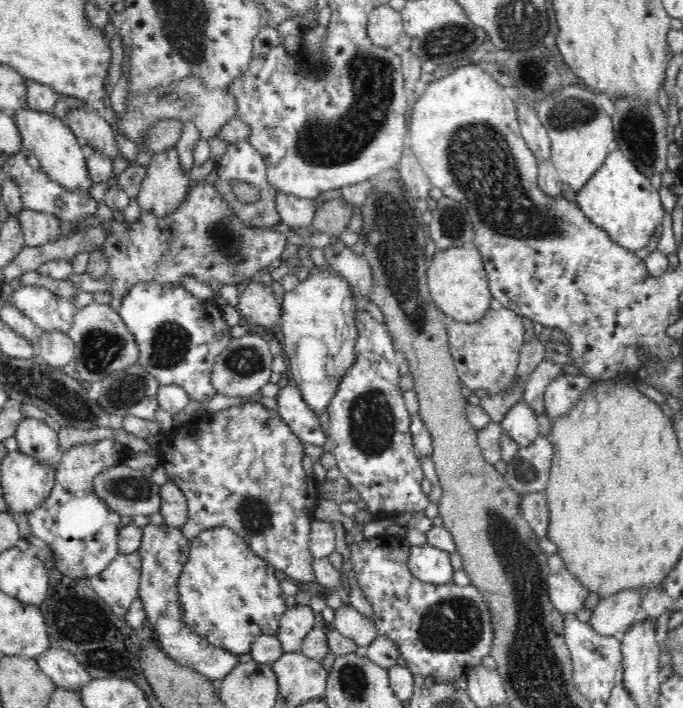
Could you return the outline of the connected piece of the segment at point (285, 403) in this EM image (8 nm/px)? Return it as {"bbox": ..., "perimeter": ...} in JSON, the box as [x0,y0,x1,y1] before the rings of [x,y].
{"bbox":[277,383,328,447],"perimeter":[[[282,383],[277,399],[278,415],[288,423],[292,432],[306,444],[314,444],[324,447],[328,442],[328,436],[322,429],[318,415],[310,410],[308,403],[302,399],[302,393],[298,387],[292,387]]]}

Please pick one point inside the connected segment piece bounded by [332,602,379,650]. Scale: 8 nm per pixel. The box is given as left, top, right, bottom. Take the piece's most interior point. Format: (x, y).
(361, 629)

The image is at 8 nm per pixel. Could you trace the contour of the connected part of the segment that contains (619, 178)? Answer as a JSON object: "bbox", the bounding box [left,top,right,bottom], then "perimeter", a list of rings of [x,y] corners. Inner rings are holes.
{"bbox":[576,146,665,252],"perimeter":[[[615,146],[612,147],[606,160],[604,160],[604,164],[594,173],[594,176],[577,191],[576,202],[586,217],[596,226],[604,229],[612,241],[628,251],[634,252],[648,246],[656,228],[661,226],[665,213],[658,190],[650,183],[650,179],[640,173],[636,165]]]}

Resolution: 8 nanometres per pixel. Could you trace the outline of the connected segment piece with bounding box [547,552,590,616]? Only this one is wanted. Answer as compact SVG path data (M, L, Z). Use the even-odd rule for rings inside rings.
M558 552L548 557L547 583L552 605L564 616L580 611L590 594L580 580L564 566Z

